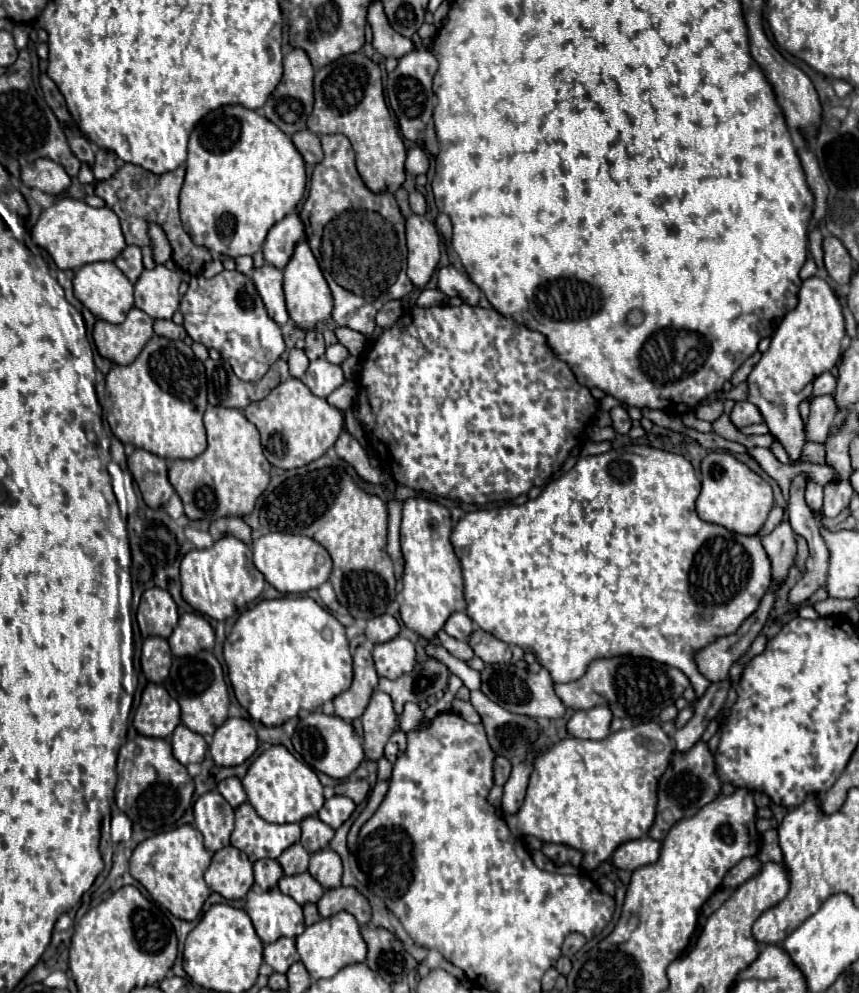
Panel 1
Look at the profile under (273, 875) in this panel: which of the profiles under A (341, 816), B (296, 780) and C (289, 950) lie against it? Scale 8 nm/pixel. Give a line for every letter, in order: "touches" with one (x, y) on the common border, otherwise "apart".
A: apart
B: apart
C: apart

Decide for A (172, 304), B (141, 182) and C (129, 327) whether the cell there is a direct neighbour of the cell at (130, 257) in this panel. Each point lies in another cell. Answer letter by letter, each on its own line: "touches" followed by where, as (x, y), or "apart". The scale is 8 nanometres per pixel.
A: touches (139, 276)
B: touches (141, 254)
C: apart

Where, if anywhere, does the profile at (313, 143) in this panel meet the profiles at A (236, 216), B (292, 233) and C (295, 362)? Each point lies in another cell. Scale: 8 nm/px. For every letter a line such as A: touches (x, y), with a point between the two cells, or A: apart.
A: touches (297, 150)
B: apart
C: apart

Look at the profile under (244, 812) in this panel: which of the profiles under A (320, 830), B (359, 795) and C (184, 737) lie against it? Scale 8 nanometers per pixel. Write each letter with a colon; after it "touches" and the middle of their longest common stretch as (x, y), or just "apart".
A: touches (300, 833)
B: apart
C: apart

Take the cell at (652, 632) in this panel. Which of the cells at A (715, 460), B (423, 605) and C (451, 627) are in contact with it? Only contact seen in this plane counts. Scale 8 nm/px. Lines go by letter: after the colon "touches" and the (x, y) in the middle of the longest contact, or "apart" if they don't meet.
A: touches (720, 524)
B: touches (460, 567)
C: touches (470, 618)

